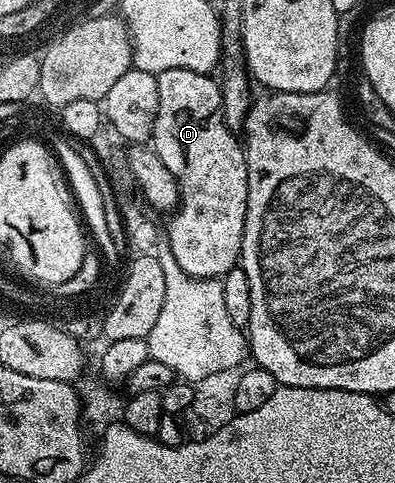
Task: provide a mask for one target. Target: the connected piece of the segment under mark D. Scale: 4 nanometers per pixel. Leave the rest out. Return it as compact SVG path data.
M164 69L157 72L158 88L160 89L160 109L156 113L156 125L154 126L154 134L152 136L152 146L154 152L160 157L160 161L164 161L164 165L168 165L168 173L172 173L172 177L176 177L178 182L178 193L180 196L180 204L177 209L169 216L170 227L165 228L166 236L170 242L172 255L176 257L176 265L184 273L190 275L194 279L219 279L223 275L230 272L233 267L239 266L242 258L242 238L244 237L244 221L246 220L246 210L248 209L248 165L246 164L246 152L243 144L240 142L239 136L231 131L225 123L224 113L222 112L222 95L219 87L219 80L210 75L201 75L192 69Z

